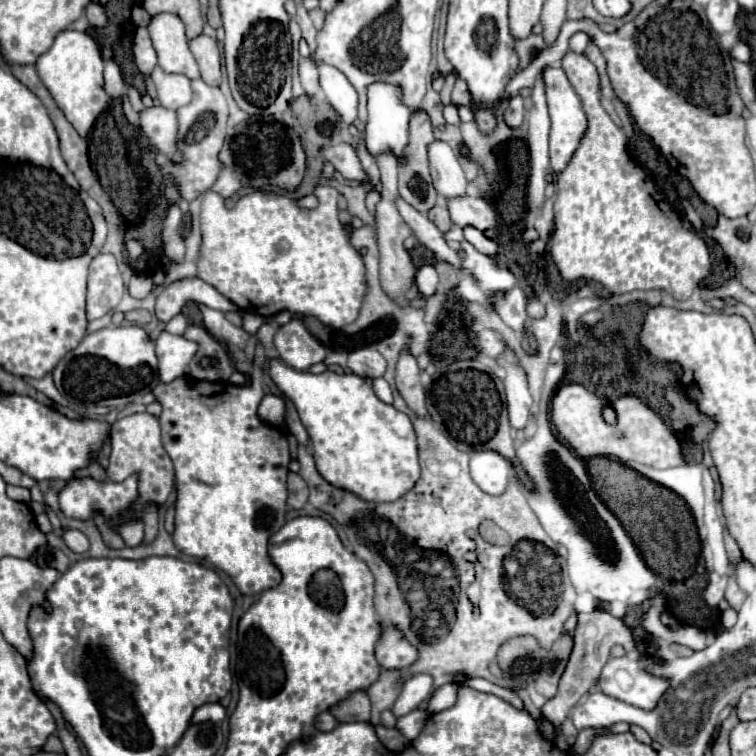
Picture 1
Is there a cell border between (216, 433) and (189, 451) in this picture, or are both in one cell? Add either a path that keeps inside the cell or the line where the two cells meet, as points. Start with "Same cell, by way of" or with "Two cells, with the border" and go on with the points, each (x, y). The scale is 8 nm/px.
Same cell, by way of (201, 437)

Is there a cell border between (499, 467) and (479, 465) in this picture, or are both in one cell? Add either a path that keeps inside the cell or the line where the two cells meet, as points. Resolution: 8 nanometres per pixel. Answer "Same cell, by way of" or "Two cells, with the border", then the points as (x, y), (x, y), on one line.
Same cell, by way of (490, 471)

